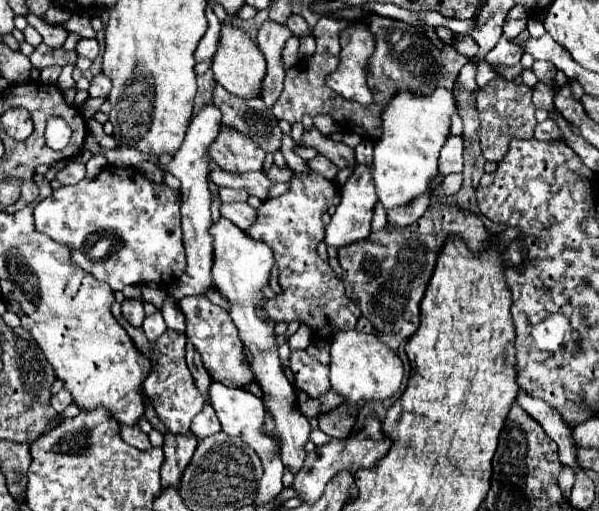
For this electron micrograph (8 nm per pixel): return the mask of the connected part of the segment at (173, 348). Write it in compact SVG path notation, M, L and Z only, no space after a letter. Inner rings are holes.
M167 330L165 332L165 340L163 340L163 354L165 360L155 360L153 372L149 374L149 378L145 380L145 394L149 398L149 402L153 402L153 408L159 416L159 420L165 424L167 432L171 434L187 434L191 428L191 420L203 410L205 406L205 398L201 394L197 394L195 382L191 378L191 372L187 368L185 362L185 338L179 332ZM173 364L173 366L169 366Z

